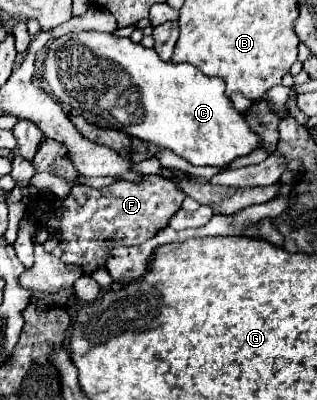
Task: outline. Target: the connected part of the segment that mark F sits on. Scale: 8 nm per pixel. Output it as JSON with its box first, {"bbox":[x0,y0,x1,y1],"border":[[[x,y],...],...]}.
{"bbox":[31,176,185,274],"border":[[[145,176],[145,180],[139,184],[119,180],[99,190],[89,186],[73,186],[71,194],[63,200],[61,214],[55,212],[55,196],[35,196],[31,204],[35,206],[33,216],[37,224],[47,224],[51,232],[61,232],[61,260],[79,264],[85,268],[85,274],[91,274],[95,268],[105,266],[105,256],[113,246],[135,246],[163,230],[171,216],[181,208],[183,198],[185,194],[177,188],[177,184],[173,184],[173,180],[165,180],[161,176]]]}

